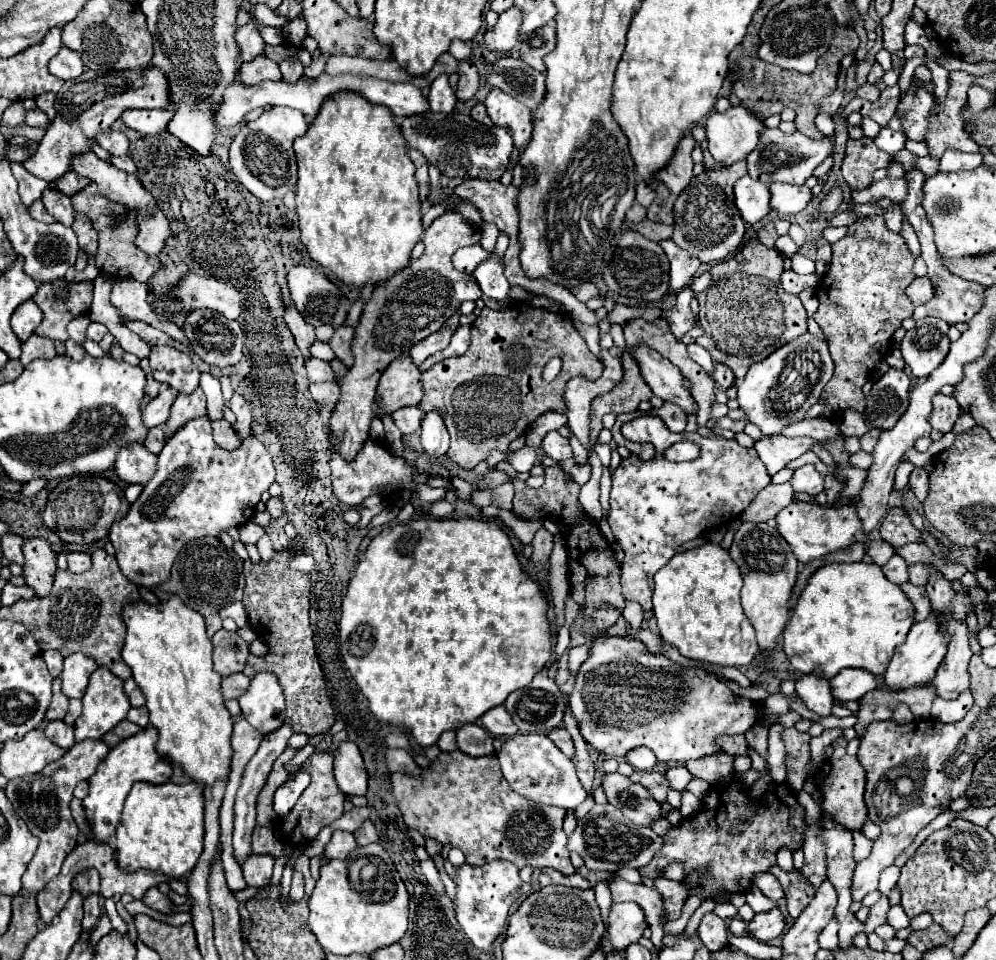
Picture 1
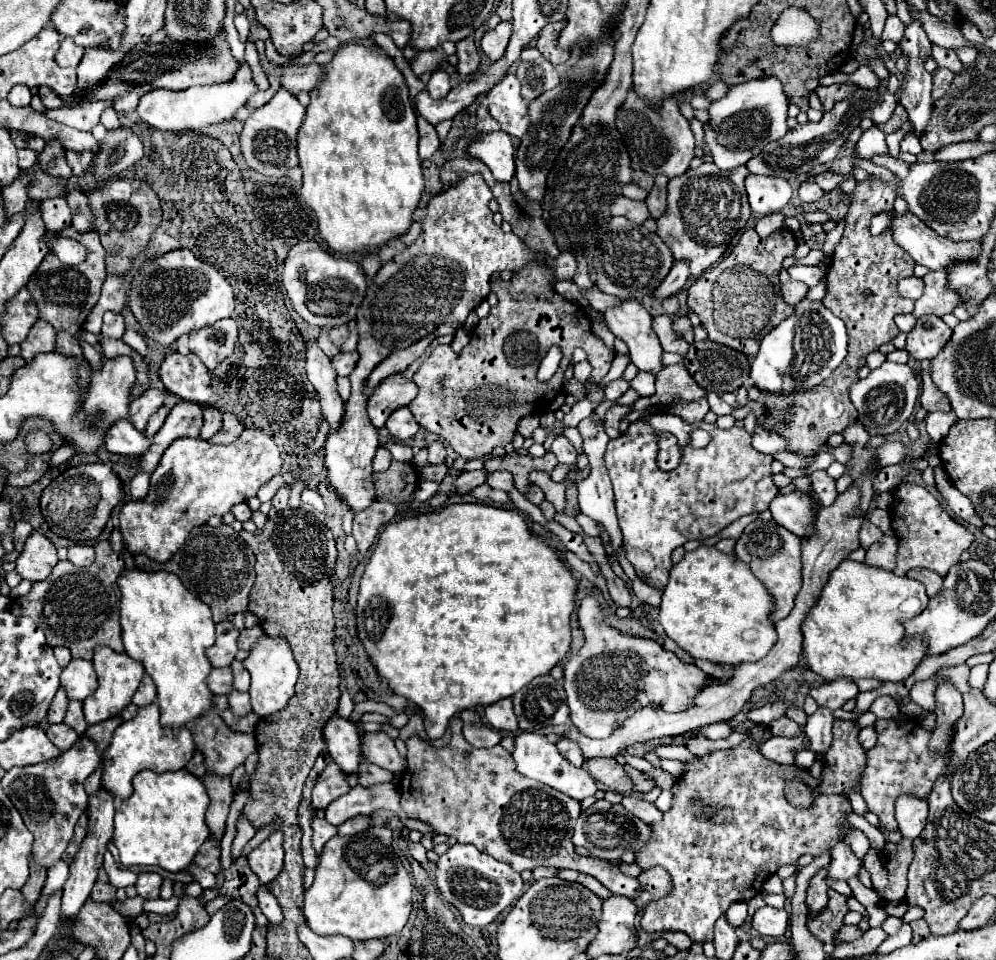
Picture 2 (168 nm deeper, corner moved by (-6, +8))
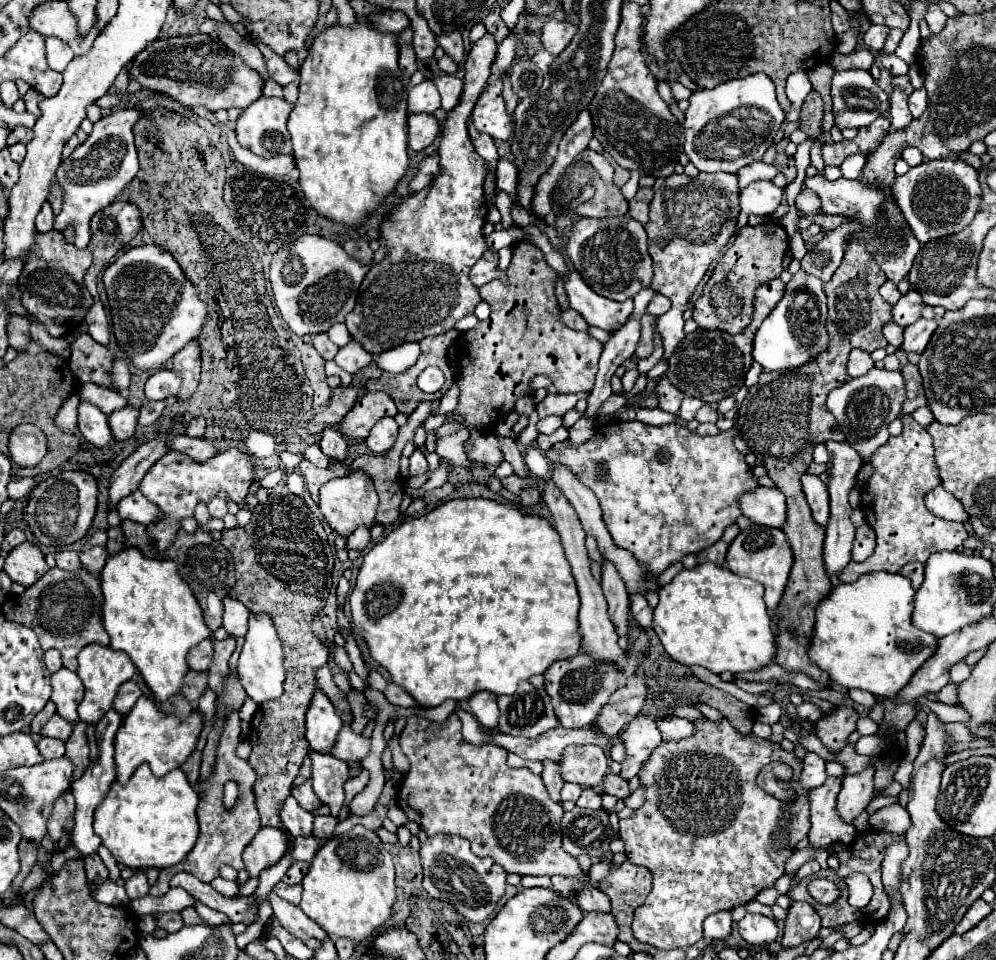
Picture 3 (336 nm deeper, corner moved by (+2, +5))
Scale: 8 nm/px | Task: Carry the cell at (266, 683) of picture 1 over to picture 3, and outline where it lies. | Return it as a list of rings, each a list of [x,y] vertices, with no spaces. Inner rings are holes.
[[[250,614],[248,622],[248,634],[244,636],[244,646],[238,658],[238,678],[244,686],[246,694],[256,702],[264,704],[268,700],[274,700],[282,696],[284,692],[284,680],[286,680],[286,668],[284,668],[284,654],[282,654],[282,640],[278,638],[276,626],[270,620],[270,616],[264,614]]]

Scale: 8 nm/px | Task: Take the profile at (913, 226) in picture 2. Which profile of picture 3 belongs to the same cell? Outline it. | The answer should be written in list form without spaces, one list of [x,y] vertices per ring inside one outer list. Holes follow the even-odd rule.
[[[814,176],[804,178],[804,184],[820,196],[824,214],[842,214],[846,218],[854,216],[866,226],[874,224],[874,220],[882,214],[882,192],[862,186],[858,180],[840,178],[830,182],[824,176]]]

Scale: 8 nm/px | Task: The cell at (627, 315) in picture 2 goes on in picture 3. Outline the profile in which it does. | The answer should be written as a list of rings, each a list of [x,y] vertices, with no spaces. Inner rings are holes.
[[[570,270],[570,278],[568,282],[564,282],[564,288],[568,294],[570,308],[580,312],[590,326],[610,330],[612,334],[626,324],[632,312],[632,300],[620,304],[600,294],[594,294],[594,290],[586,286],[586,282],[580,278],[576,270]]]

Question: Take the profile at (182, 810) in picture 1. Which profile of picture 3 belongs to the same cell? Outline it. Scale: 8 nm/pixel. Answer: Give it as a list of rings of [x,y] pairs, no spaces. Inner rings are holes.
[[[140,764],[128,784],[120,786],[114,782],[110,786],[110,792],[106,796],[106,802],[102,802],[96,808],[94,814],[94,832],[102,838],[102,844],[110,850],[114,860],[118,864],[124,864],[128,868],[168,868],[186,858],[186,854],[194,848],[198,838],[198,820],[196,820],[196,808],[198,808],[198,792],[190,786],[182,770],[172,770],[162,778],[156,778],[150,772],[148,764]]]

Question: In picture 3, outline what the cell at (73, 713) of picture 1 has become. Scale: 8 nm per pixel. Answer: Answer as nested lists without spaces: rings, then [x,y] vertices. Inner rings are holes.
[[[54,714],[52,716],[52,720],[42,728],[42,736],[52,736],[52,738],[60,738],[60,740],[68,740],[70,738],[70,734],[72,734],[72,728],[74,728],[74,724],[72,722],[68,722],[68,720],[64,720],[60,714]]]

